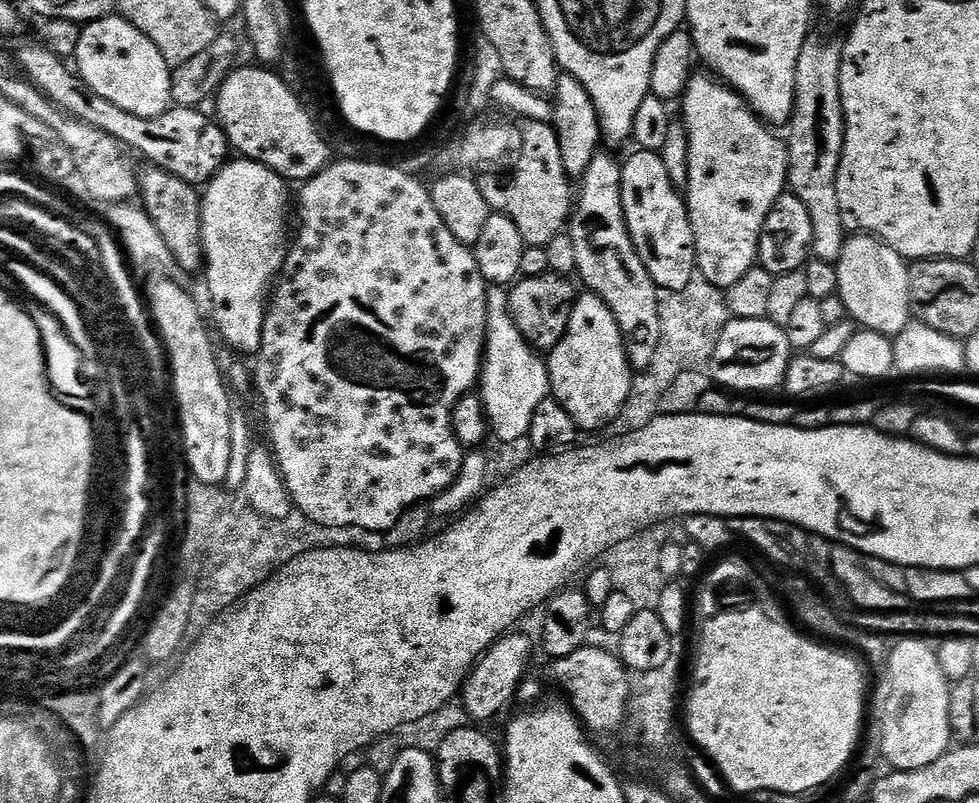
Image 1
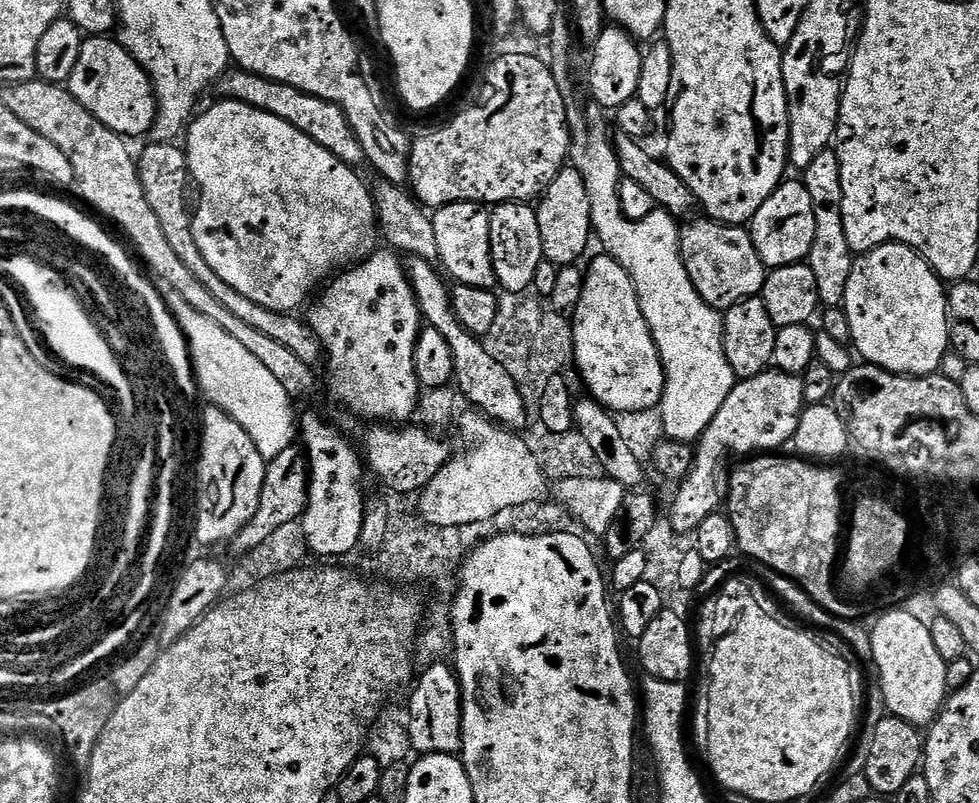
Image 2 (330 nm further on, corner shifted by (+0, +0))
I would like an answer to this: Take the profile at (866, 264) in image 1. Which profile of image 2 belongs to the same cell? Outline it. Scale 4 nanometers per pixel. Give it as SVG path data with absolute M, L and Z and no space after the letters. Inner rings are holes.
M883 244L874 250L857 255L852 273L846 282L842 309L849 319L851 343L869 364L901 376L931 376L941 371L940 363L950 352L950 317L945 281L936 275L924 257L905 244Z

